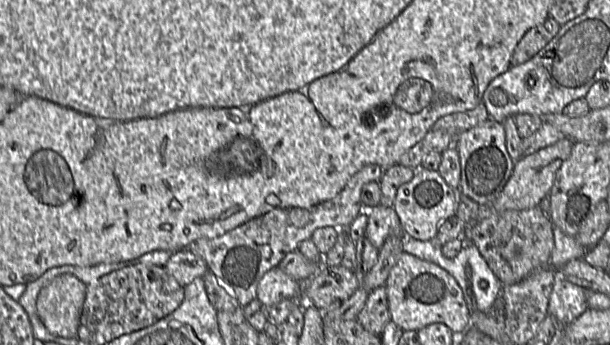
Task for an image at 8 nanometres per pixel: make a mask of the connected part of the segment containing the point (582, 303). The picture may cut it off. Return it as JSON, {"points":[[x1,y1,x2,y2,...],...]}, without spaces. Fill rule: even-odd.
{"points":[[555,271,555,281,548,303,548,314,563,325,569,325,588,309,587,289,568,281]]}

